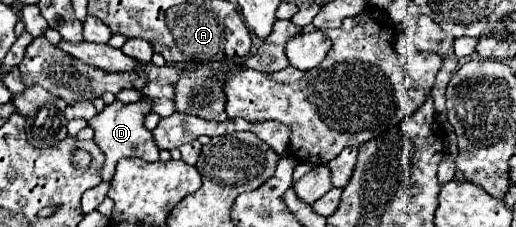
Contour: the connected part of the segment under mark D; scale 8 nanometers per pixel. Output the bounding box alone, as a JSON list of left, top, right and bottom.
[89,98,159,180]

